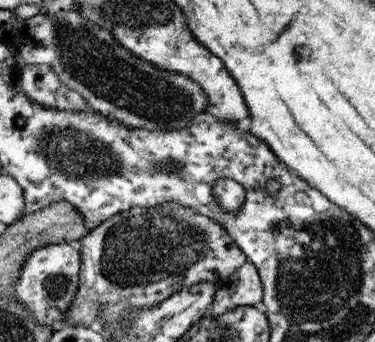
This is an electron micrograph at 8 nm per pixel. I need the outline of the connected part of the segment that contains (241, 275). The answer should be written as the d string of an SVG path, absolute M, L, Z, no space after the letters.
M247 262L240 266L240 268L231 274L231 277L221 280L218 284L219 288L215 292L213 304L210 307L208 316L221 316L227 310L233 310L237 306L255 306L263 300L263 282L261 276L255 267L255 264Z

